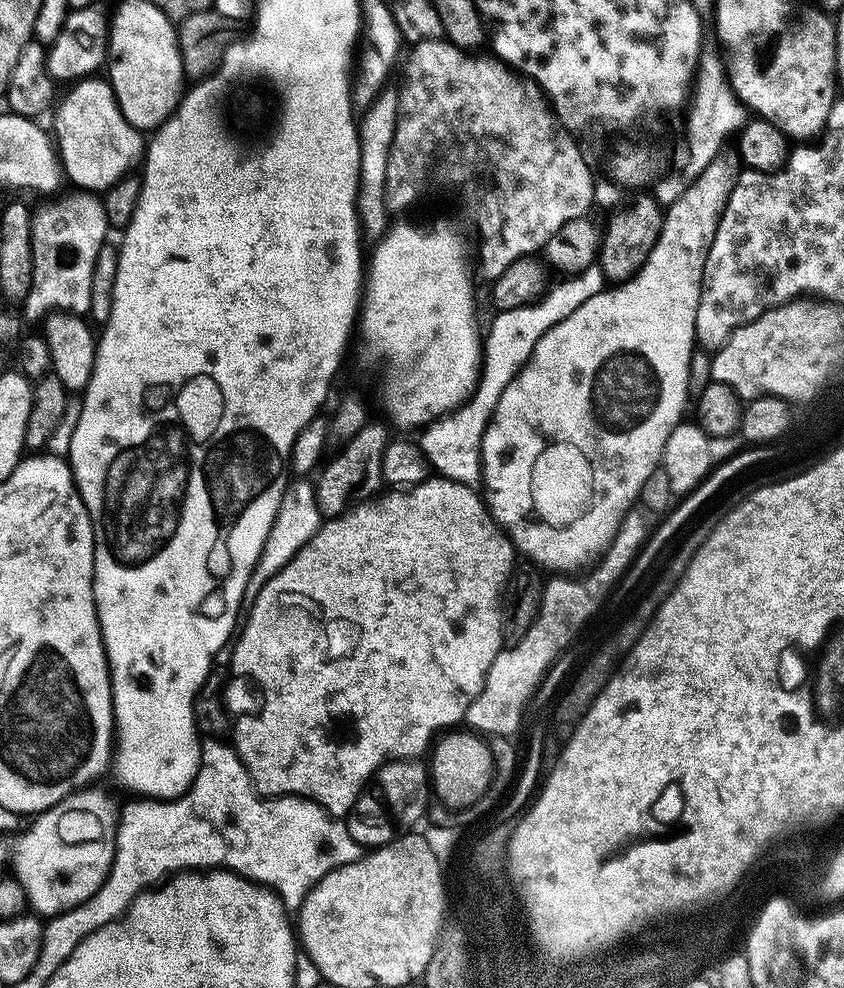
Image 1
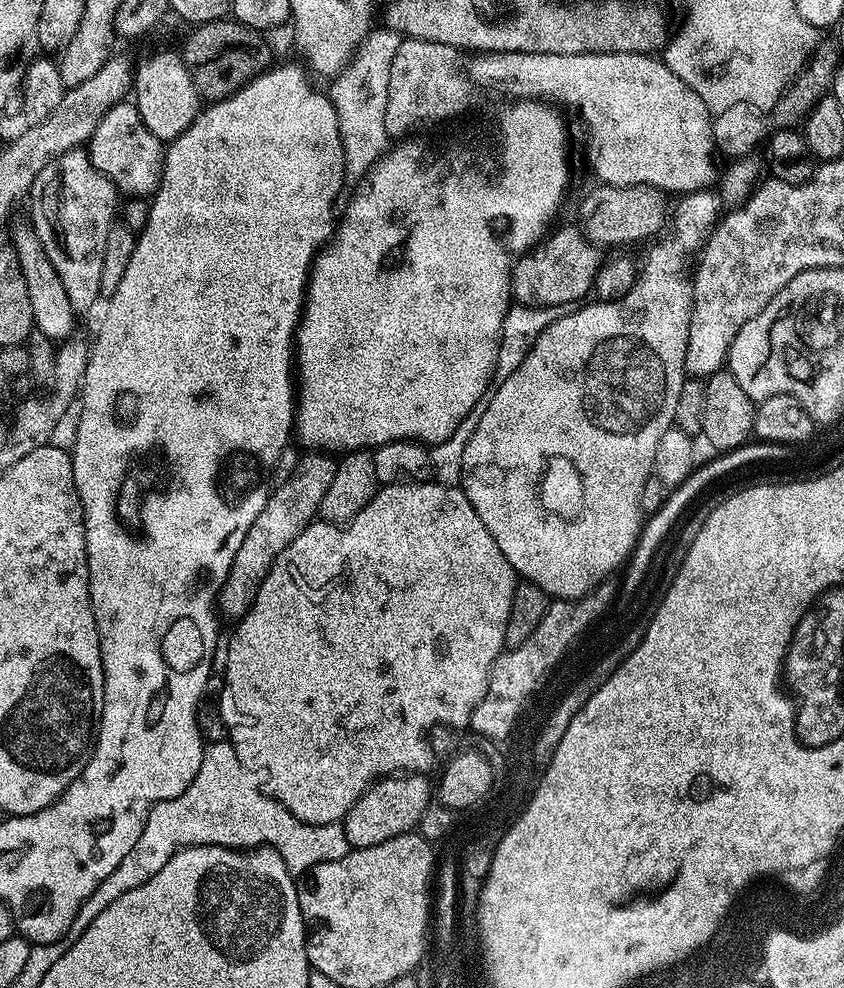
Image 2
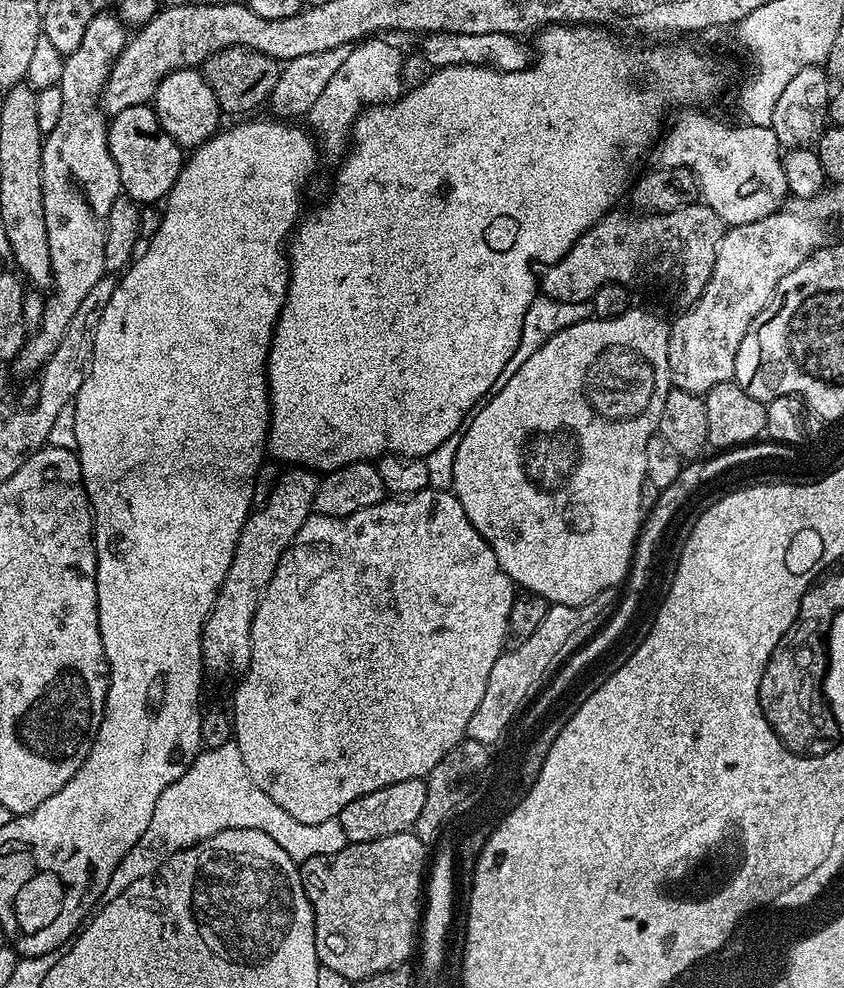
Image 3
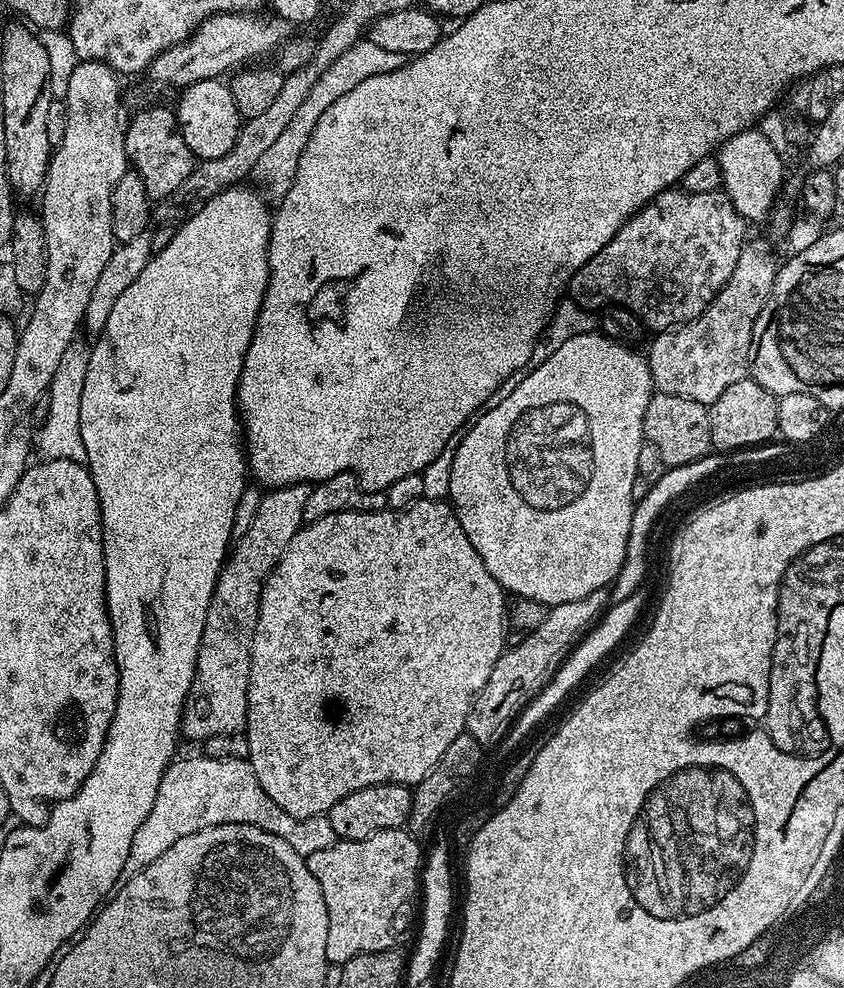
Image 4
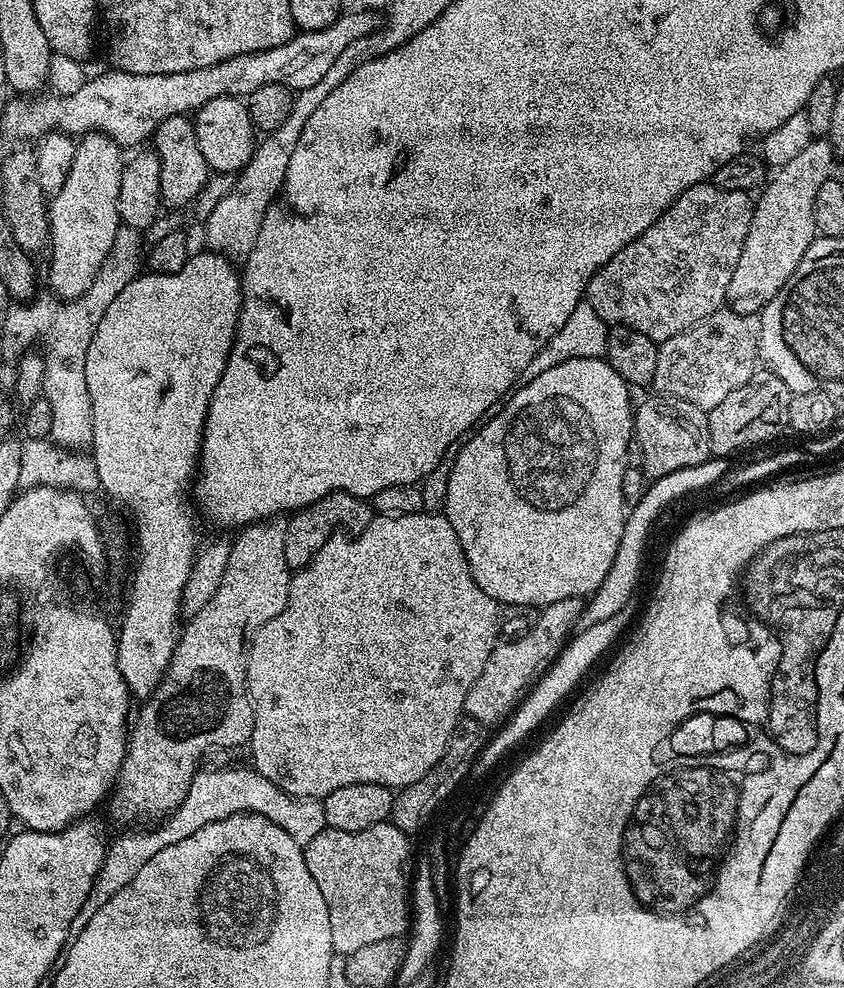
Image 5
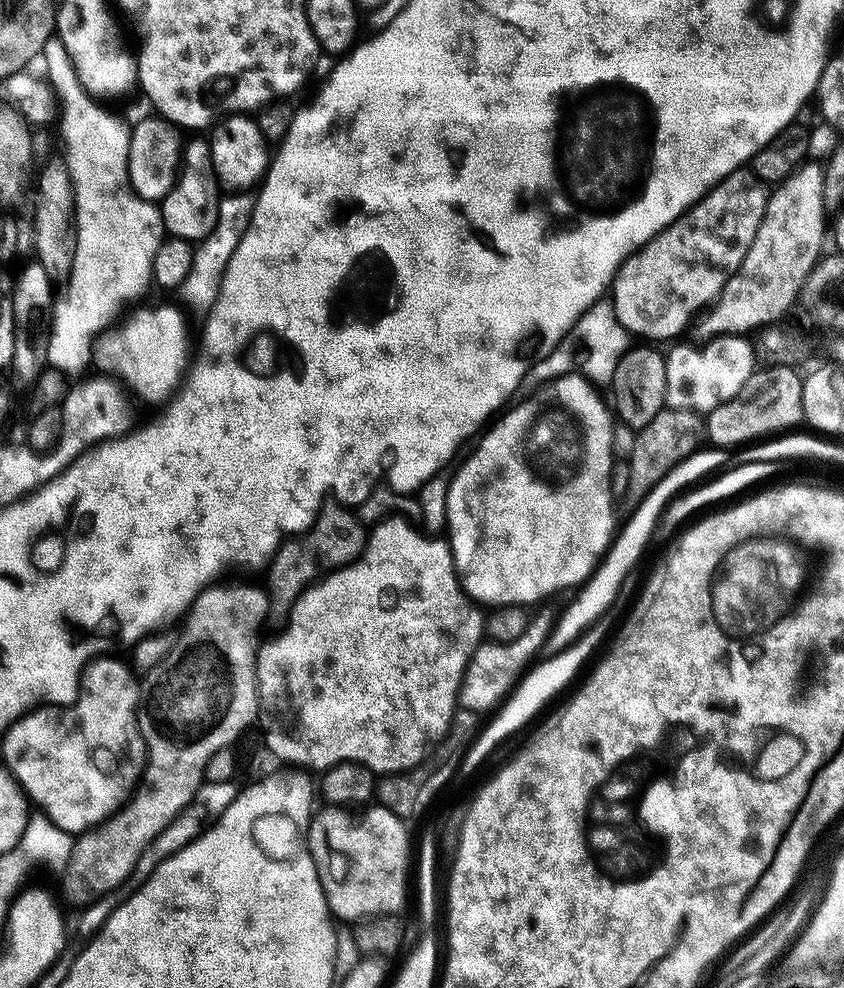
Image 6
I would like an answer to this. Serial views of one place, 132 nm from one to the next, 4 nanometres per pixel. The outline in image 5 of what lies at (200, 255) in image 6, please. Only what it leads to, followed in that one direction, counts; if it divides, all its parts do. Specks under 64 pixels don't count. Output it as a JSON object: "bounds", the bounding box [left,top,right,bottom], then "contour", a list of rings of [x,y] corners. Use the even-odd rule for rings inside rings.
{"bounds":[203,112,307,258],"contour":[[[291,112],[286,122],[271,133],[270,138],[261,139],[257,143],[247,167],[235,177],[230,194],[226,194],[226,198],[222,198],[222,202],[218,202],[218,206],[214,206],[214,210],[203,221],[204,236],[208,239],[207,247],[211,251],[242,258],[254,246],[258,230],[262,226],[262,218],[284,186],[286,166],[290,166],[290,154],[294,154],[294,146],[307,121],[304,112]]]}

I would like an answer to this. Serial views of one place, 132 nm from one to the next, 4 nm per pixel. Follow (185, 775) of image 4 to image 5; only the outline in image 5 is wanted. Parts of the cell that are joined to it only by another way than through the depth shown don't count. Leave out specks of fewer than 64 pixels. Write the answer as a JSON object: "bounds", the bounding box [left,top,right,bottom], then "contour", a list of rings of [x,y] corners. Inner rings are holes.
{"bounds":[87,767,324,910],"contour":[[[251,767],[223,768],[222,770],[197,771],[195,778],[190,782],[190,790],[186,798],[178,805],[163,822],[157,823],[149,832],[132,832],[124,836],[116,845],[109,847],[104,859],[104,865],[96,876],[96,884],[88,895],[87,907],[95,910],[106,906],[122,886],[126,886],[138,874],[138,870],[158,854],[166,846],[174,842],[182,842],[182,838],[190,838],[194,830],[202,830],[202,826],[210,826],[210,822],[218,822],[230,818],[239,812],[257,812],[270,822],[282,826],[296,842],[306,846],[324,827],[324,806],[320,800],[307,798],[296,799],[287,796],[281,788],[274,786],[261,772]],[[249,768],[249,769],[248,769]],[[165,823],[165,824],[164,824]],[[157,827],[157,828],[156,828]]]}

